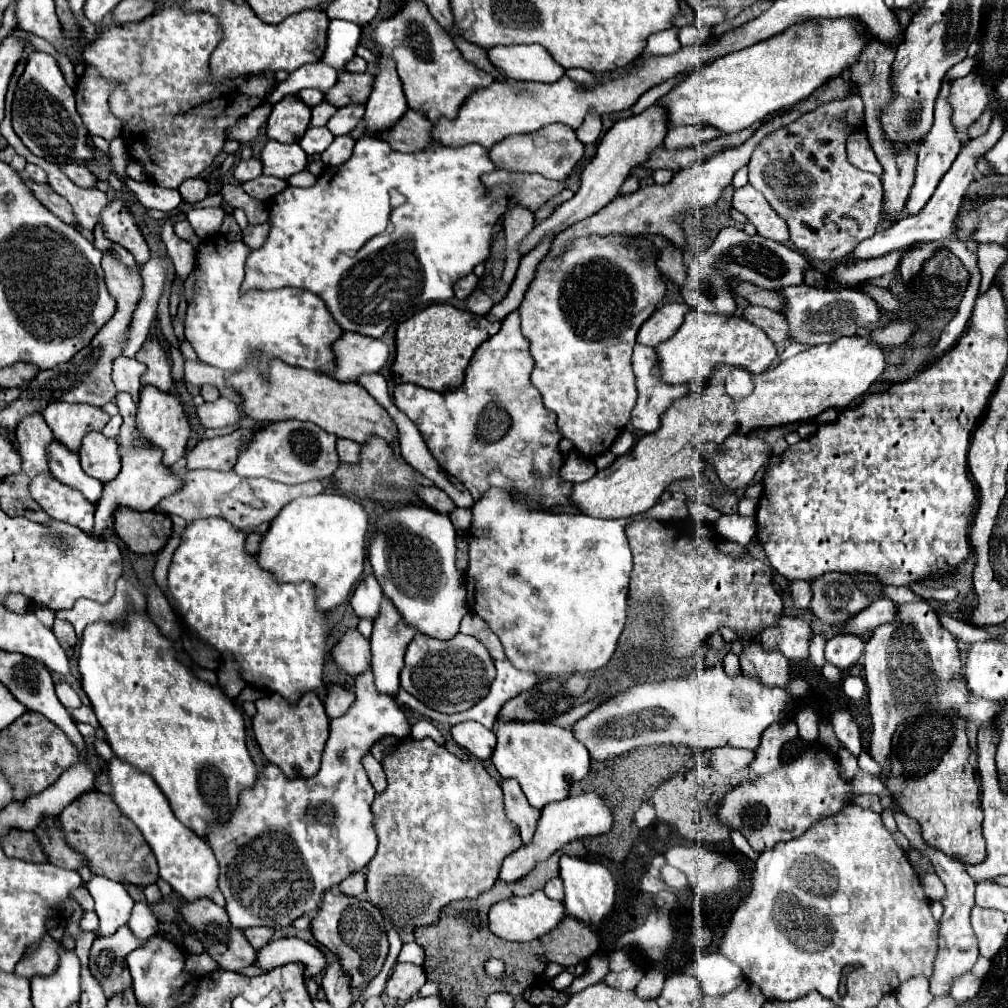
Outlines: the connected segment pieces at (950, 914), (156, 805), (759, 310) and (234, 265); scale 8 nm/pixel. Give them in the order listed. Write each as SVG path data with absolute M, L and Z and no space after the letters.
M893 804L893 812L895 812L895 820L897 820L897 828L907 836L907 840L911 842L911 846L915 846L923 856L927 856L935 868L935 874L941 878L943 886L945 886L945 896L941 898L941 904L943 904L943 916L939 920L939 952L937 952L937 958L935 958L935 964L933 964L933 976L929 978L929 990L935 998L939 996L945 996L949 994L951 990L951 984L963 976L965 972L969 972L973 968L973 964L977 962L979 958L979 946L977 946L977 938L973 934L973 928L969 924L969 914L971 914L971 908L975 906L975 884L973 884L973 878L965 872L963 864L959 864L957 860L953 858L947 858L941 850L931 850L931 846L927 846L921 838L921 828L915 820L911 820L909 816L905 816L901 810L897 810L897 806Z
M113 758L109 762L109 778L113 786L115 804L127 818L135 822L135 826L141 830L143 838L151 846L159 862L159 876L167 880L171 888L189 902L203 896L211 898L211 892L217 888L215 854L209 850L209 844L203 838L199 838L193 830L189 830L177 820L157 782L119 758Z
M749 304L749 306L743 310L743 316L747 316L747 320L751 320L753 324L761 326L761 328L767 332L767 336L769 336L773 342L777 342L777 346L791 340L789 322L787 322L787 318L785 318L781 312L775 312L775 310L763 308L763 306L753 306L753 304Z
M217 234L217 246L201 246L197 250L195 294L185 314L185 338L197 358L221 370L239 372L245 368L247 358L259 354L263 370L269 360L279 358L289 366L331 374L335 370L331 346L343 336L343 330L331 318L325 302L317 294L295 288L271 292L251 290L241 294L249 252L251 248L245 242L229 242L221 234Z

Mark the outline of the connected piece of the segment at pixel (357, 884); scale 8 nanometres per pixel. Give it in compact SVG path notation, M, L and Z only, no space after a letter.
M357 872L351 878L343 880L339 884L341 894L345 896L355 896L355 898L363 898L365 896L365 872Z

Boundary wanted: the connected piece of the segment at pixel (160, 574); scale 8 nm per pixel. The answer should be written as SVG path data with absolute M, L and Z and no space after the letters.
M175 530L173 536L169 538L167 546L163 548L163 552L157 556L157 564L155 564L155 580L165 596L167 596L167 570L169 570L169 562L171 562L171 556L177 546L179 546L179 532Z

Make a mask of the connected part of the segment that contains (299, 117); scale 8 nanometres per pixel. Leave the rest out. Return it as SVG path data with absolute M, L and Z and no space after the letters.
M285 96L279 100L271 116L267 120L267 136L279 142L299 142L309 128L311 122L311 108L303 106L303 100L299 96Z

